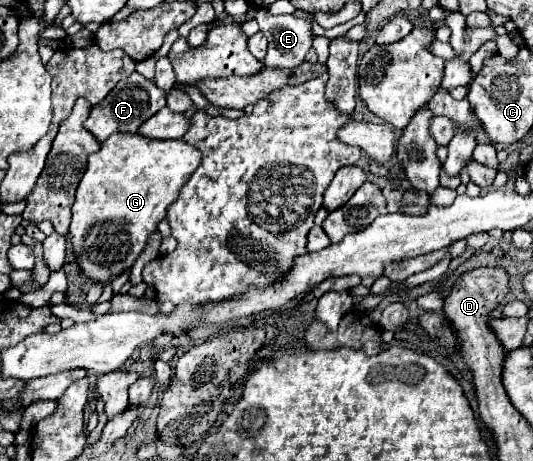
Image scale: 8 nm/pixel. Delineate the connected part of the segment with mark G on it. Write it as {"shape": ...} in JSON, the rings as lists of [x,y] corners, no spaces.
{"shape":[[[112,134],[102,142],[100,150],[88,156],[88,168],[78,184],[76,200],[72,206],[72,246],[78,264],[86,276],[94,282],[110,282],[120,272],[132,268],[138,254],[144,250],[146,240],[156,232],[158,222],[166,216],[166,208],[176,200],[180,188],[186,184],[190,174],[200,166],[202,154],[198,148],[184,140],[152,140],[142,134]]]}

